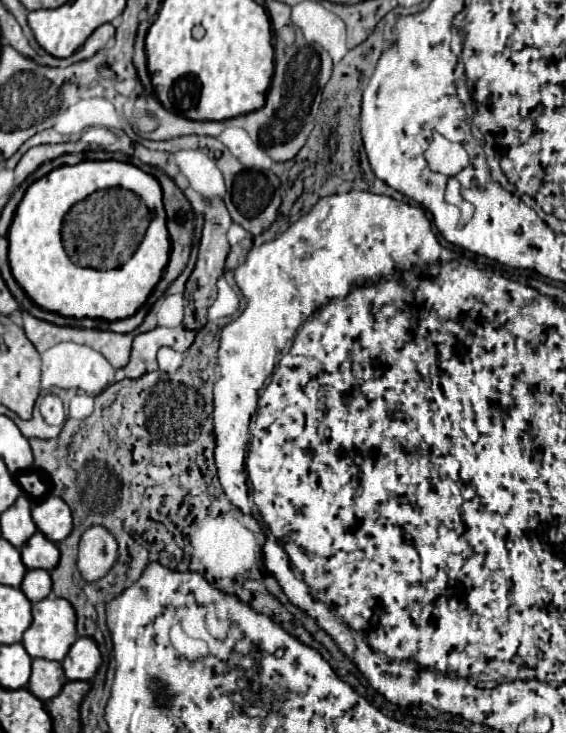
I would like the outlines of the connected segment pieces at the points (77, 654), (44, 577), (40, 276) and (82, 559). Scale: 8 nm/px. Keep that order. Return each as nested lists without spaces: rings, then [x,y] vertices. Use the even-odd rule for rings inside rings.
[[[79,637],[63,659],[63,669],[71,681],[89,681],[101,667],[101,653],[91,637]]]
[[[31,569],[27,571],[23,583],[21,583],[21,591],[27,595],[27,599],[31,603],[37,603],[45,597],[49,597],[53,589],[53,581],[51,581],[51,575],[43,569]]]
[[[81,161],[77,165],[63,165],[53,169],[49,175],[37,179],[25,193],[23,201],[19,203],[13,223],[9,227],[7,239],[9,239],[9,263],[11,263],[11,271],[13,277],[17,279],[17,283],[25,289],[25,293],[37,301],[39,307],[65,315],[65,317],[99,317],[99,319],[107,319],[107,321],[117,321],[117,319],[127,319],[131,315],[137,313],[137,309],[147,301],[149,293],[153,291],[153,287],[159,283],[163,269],[167,265],[169,259],[169,233],[167,233],[167,215],[165,215],[165,207],[163,207],[163,191],[159,187],[159,181],[141,171],[139,167],[131,165],[131,163],[123,163],[123,161]],[[111,187],[123,187],[129,189],[133,193],[137,193],[147,207],[153,213],[153,221],[151,227],[145,233],[145,239],[141,241],[141,245],[135,251],[129,251],[129,257],[121,259],[121,263],[117,261],[115,267],[109,269],[93,269],[93,267],[79,267],[75,265],[65,249],[63,249],[63,239],[61,239],[61,223],[65,213],[79,201],[83,201],[85,197],[89,197],[95,191],[101,189],[111,189]]]
[[[95,525],[81,535],[77,567],[85,581],[93,583],[105,577],[115,565],[117,557],[117,541],[105,527]]]

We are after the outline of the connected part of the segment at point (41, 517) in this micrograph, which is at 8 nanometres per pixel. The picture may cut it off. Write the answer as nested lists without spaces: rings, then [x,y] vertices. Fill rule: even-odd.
[[[55,495],[45,497],[41,503],[37,503],[33,507],[33,519],[37,529],[51,541],[59,543],[63,541],[71,529],[73,529],[73,521],[71,521],[71,509],[67,507],[67,503]]]

